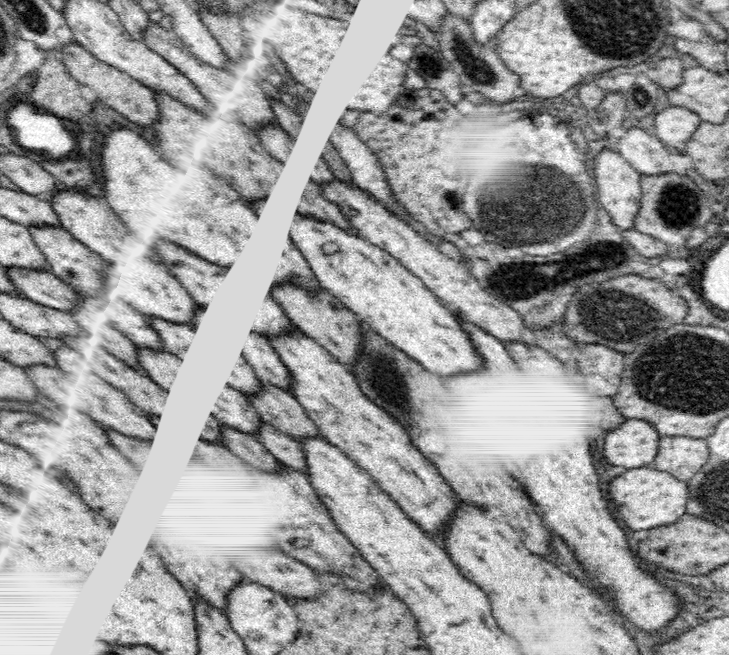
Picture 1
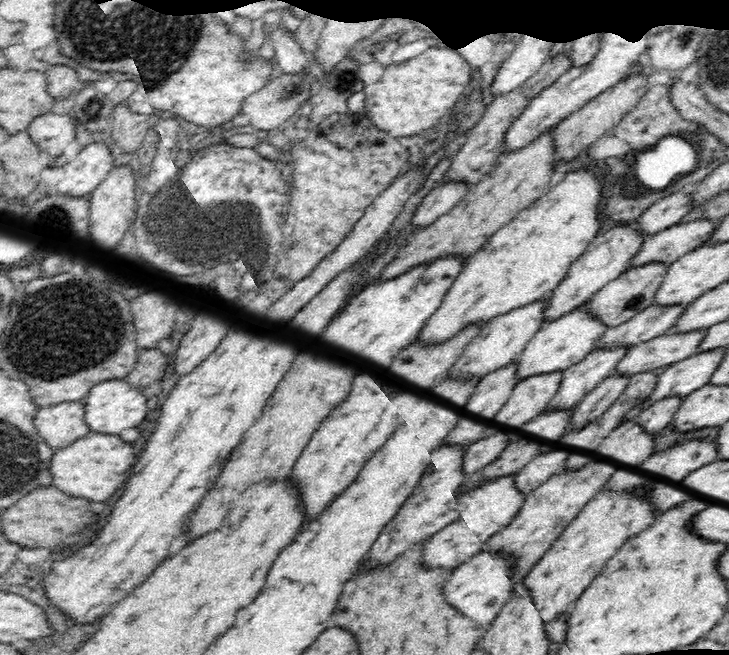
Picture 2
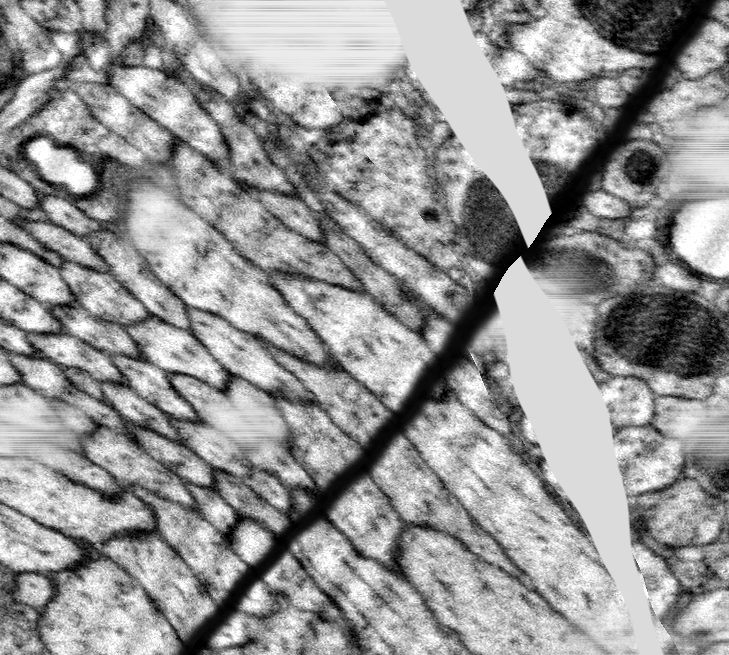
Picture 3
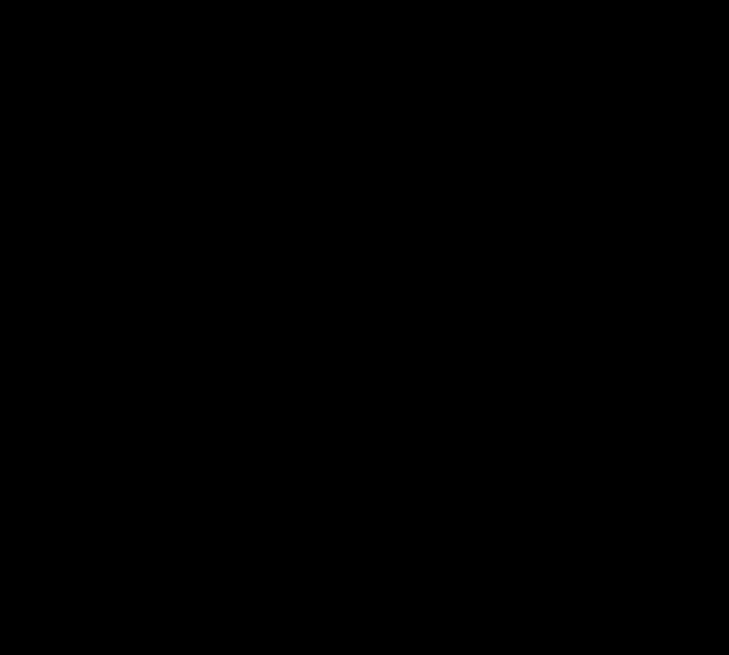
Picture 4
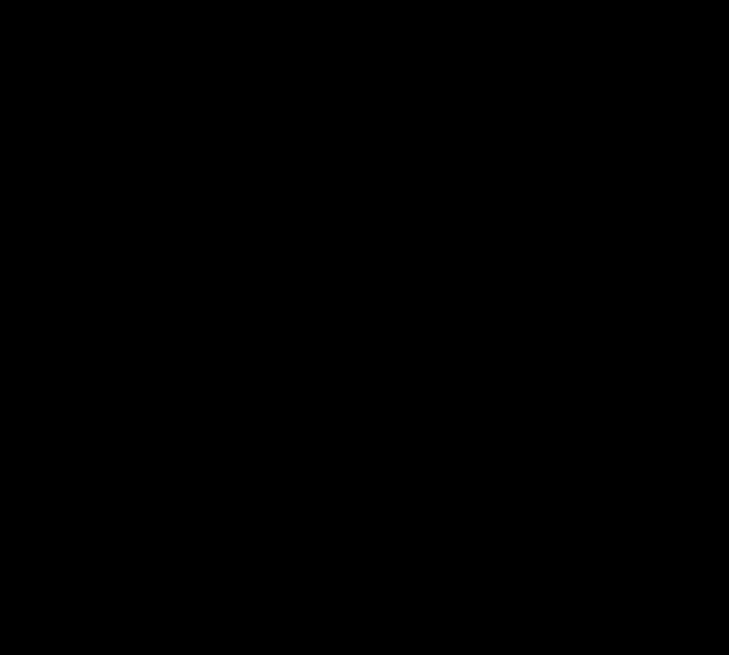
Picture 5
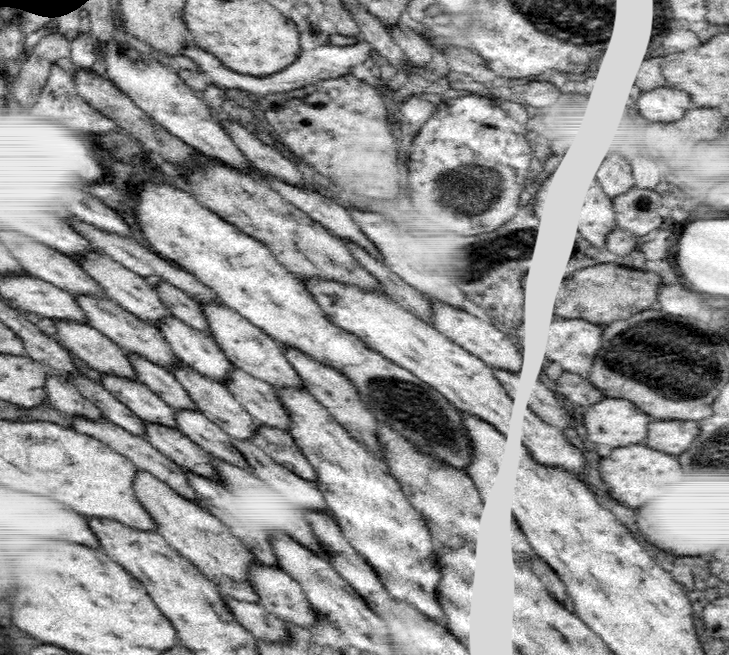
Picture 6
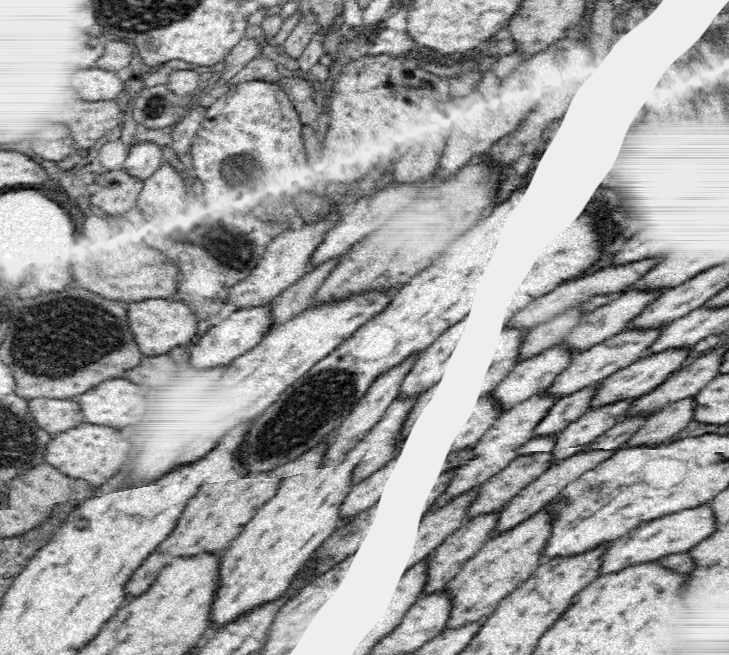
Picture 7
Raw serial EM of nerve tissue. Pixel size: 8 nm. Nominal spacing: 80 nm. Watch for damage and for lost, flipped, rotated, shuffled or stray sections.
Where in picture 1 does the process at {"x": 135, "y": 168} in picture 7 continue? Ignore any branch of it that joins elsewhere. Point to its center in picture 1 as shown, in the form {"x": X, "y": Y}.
{"x": 645, "y": 155}

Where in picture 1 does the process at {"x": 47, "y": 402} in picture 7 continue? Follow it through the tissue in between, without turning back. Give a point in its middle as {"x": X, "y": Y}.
{"x": 682, "y": 455}

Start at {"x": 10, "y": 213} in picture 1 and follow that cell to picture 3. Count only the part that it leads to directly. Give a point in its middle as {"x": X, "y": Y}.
{"x": 74, "y": 249}

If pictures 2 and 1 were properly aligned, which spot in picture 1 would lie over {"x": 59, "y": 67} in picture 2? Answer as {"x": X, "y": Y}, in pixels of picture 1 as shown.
{"x": 666, "y": 59}

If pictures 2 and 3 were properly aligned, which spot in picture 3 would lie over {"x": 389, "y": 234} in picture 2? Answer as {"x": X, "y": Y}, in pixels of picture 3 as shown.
{"x": 346, "y": 239}

